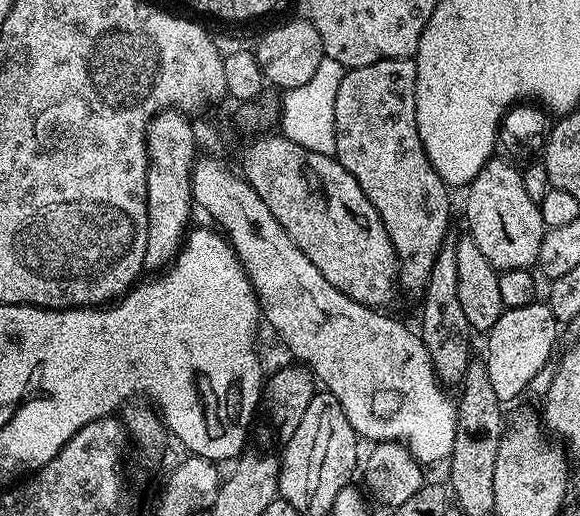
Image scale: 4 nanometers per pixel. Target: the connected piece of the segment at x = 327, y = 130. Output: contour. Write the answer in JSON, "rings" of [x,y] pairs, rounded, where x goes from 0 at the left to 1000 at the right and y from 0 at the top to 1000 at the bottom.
{"rings":[[[553,114],[550,134],[524,165],[497,171],[483,194],[484,227],[483,260],[493,269],[509,273],[509,281],[522,281],[536,297],[557,297],[579,302],[578,289],[578,186],[584,182],[584,165],[595,147],[597,130],[584,126],[576,114]]]}

